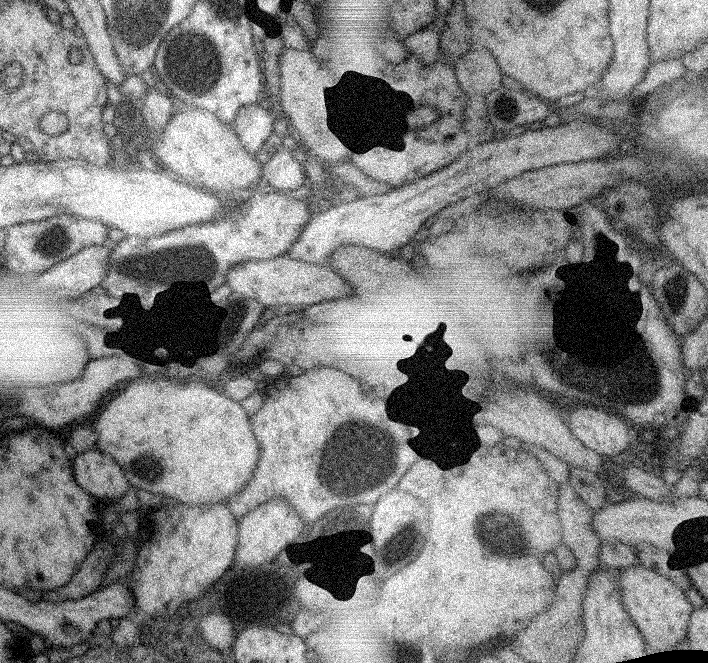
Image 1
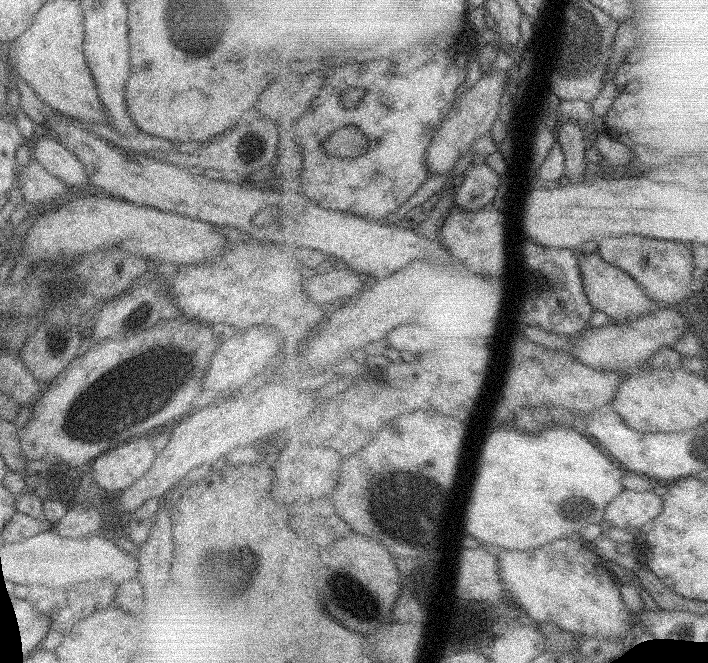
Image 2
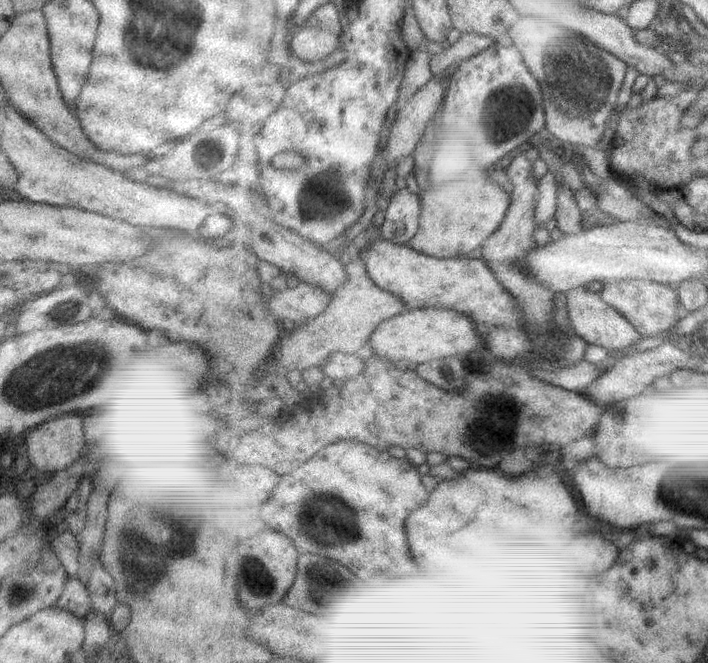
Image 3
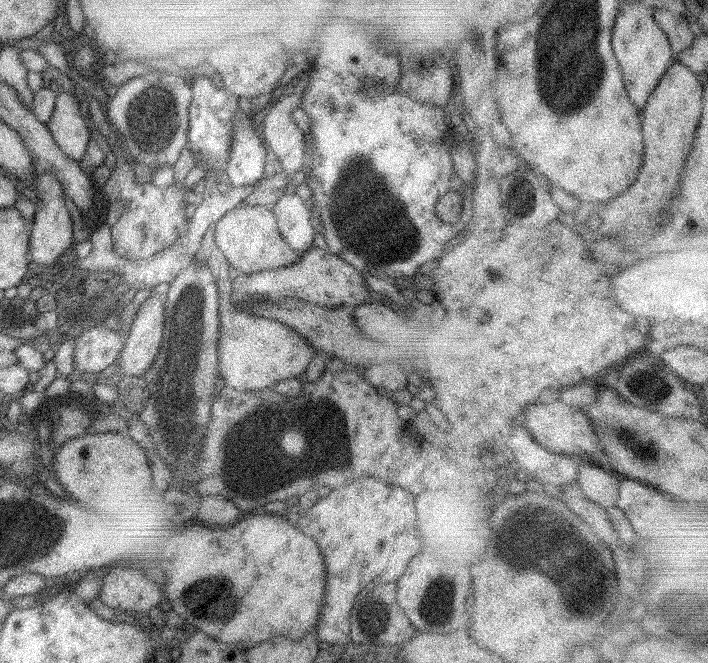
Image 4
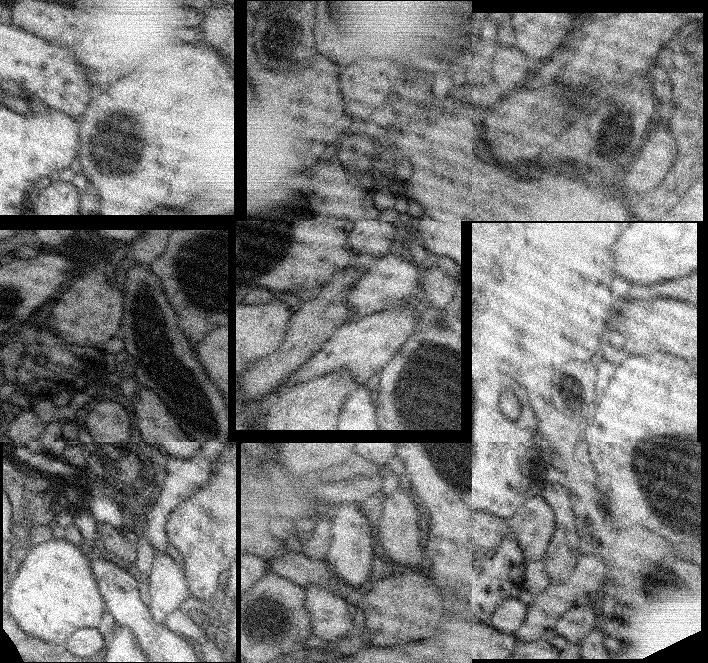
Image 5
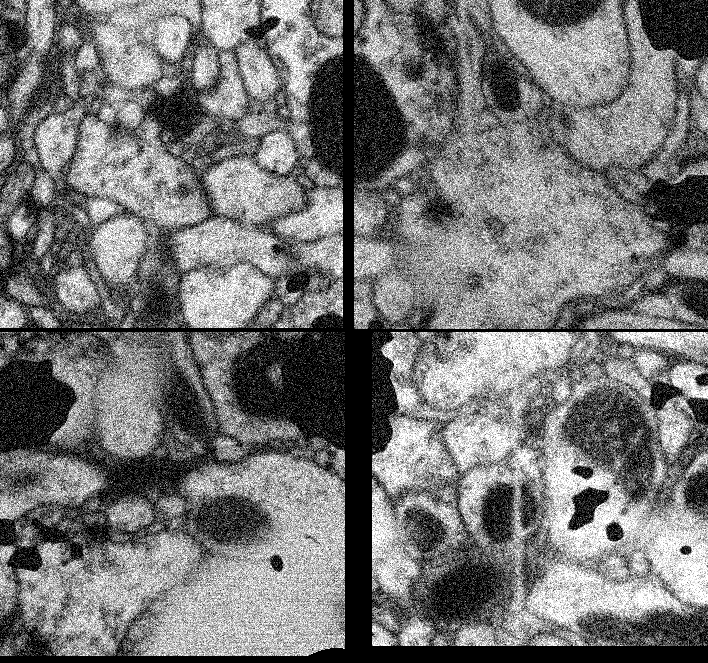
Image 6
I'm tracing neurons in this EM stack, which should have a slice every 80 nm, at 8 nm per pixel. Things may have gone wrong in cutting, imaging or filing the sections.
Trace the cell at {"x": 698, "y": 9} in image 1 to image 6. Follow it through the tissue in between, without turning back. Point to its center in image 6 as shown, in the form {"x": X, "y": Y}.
{"x": 621, "y": 135}

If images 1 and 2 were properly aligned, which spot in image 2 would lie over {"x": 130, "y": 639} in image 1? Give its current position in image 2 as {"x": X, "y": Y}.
{"x": 615, "y": 650}

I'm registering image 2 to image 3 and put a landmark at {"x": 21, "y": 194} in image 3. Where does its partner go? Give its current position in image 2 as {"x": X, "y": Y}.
{"x": 81, "y": 186}

